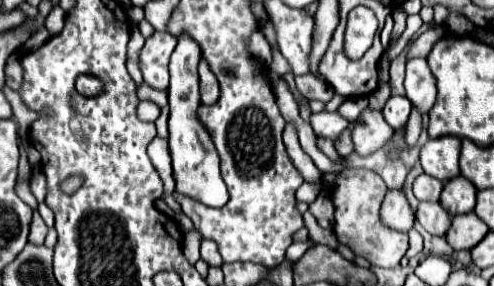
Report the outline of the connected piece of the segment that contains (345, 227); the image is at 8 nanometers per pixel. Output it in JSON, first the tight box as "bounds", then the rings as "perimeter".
{"bounds":[331,169,407,269],"perimeter":[[[343,169],[333,191],[331,199],[335,205],[335,225],[333,231],[339,243],[351,247],[355,255],[363,255],[371,265],[395,269],[401,267],[401,259],[407,253],[407,235],[399,235],[399,231],[391,231],[379,223],[379,209],[387,195],[387,185],[383,179],[369,169]]]}

